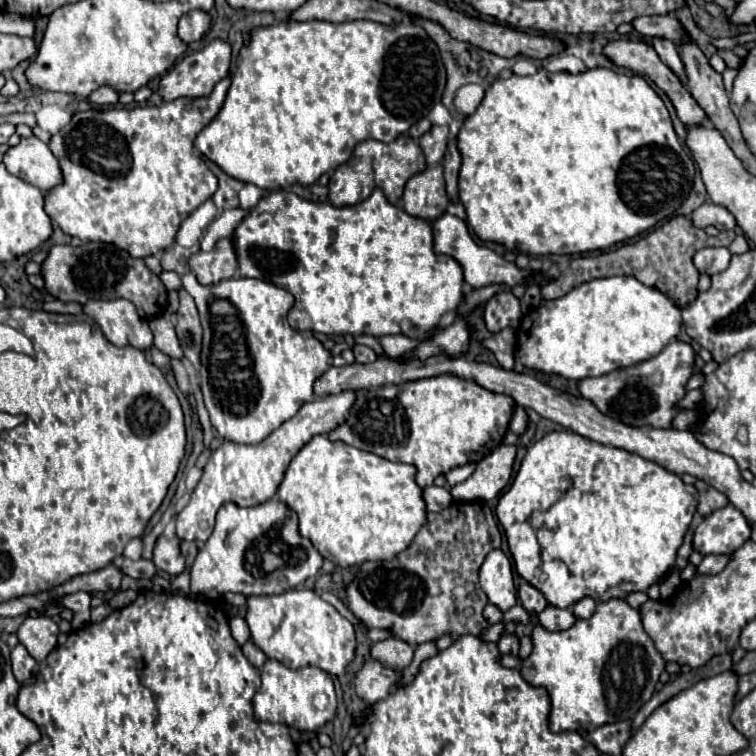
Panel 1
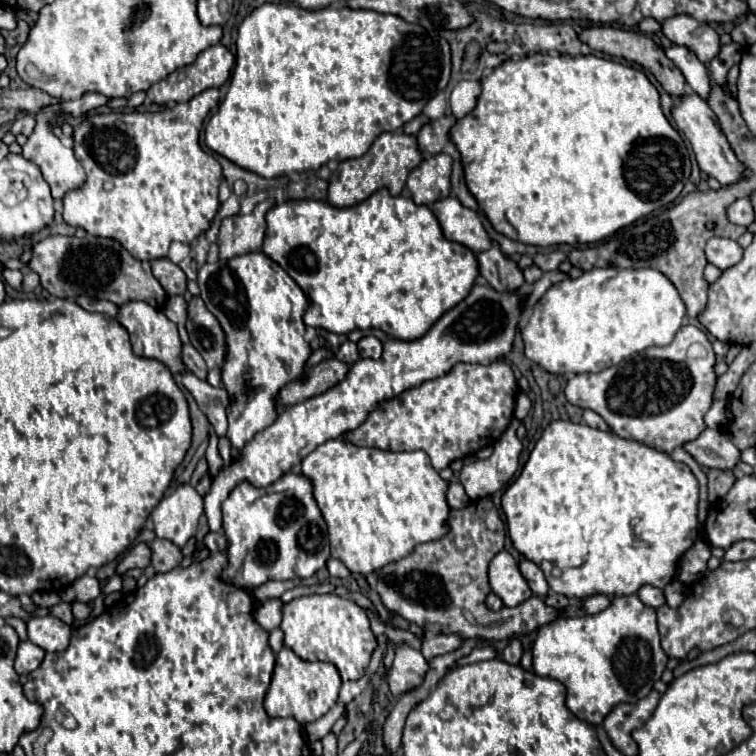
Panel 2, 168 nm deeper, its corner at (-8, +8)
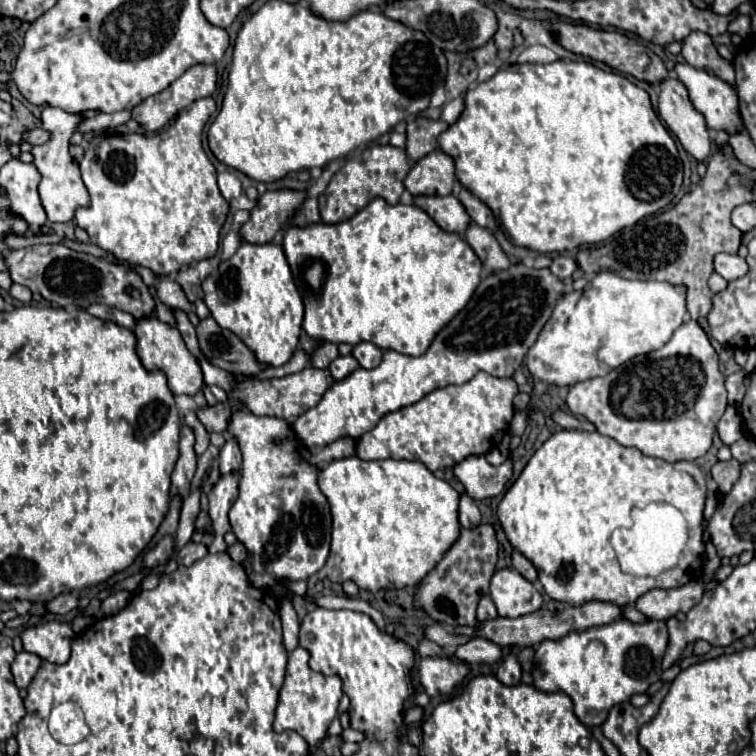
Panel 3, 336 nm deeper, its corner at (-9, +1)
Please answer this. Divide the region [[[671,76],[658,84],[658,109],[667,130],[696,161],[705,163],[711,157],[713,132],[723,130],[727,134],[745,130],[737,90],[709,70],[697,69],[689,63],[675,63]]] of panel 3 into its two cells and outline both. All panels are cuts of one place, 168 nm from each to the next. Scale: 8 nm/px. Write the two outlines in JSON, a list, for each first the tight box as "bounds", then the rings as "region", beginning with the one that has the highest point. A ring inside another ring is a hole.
[{"bounds":[671,63,745,134],"region":[[[675,63],[672,67],[671,73],[673,77],[682,82],[684,87],[688,90],[691,103],[704,115],[706,125],[709,129],[714,131],[723,130],[727,134],[735,131],[745,130],[741,113],[739,112],[739,99],[737,90],[724,82],[719,76],[709,72],[709,70],[697,69],[692,67],[689,63]]]},{"bounds":[657,76,713,163],"region":[[[671,76],[669,79],[663,80],[662,83],[658,84],[658,89],[657,114],[667,126],[667,130],[677,137],[689,156],[698,162],[705,163],[711,157],[710,147],[712,147],[713,132],[707,127],[704,115],[696,110],[696,107],[691,103],[688,90],[677,78]]]}]

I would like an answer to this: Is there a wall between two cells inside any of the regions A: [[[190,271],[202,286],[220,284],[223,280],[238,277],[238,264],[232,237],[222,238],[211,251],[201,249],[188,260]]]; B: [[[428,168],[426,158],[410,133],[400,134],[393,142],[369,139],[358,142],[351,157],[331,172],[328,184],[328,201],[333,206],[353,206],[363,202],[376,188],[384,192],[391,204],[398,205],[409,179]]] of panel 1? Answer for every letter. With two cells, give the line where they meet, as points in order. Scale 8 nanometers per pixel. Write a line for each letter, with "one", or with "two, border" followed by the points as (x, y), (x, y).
A: one
B: one

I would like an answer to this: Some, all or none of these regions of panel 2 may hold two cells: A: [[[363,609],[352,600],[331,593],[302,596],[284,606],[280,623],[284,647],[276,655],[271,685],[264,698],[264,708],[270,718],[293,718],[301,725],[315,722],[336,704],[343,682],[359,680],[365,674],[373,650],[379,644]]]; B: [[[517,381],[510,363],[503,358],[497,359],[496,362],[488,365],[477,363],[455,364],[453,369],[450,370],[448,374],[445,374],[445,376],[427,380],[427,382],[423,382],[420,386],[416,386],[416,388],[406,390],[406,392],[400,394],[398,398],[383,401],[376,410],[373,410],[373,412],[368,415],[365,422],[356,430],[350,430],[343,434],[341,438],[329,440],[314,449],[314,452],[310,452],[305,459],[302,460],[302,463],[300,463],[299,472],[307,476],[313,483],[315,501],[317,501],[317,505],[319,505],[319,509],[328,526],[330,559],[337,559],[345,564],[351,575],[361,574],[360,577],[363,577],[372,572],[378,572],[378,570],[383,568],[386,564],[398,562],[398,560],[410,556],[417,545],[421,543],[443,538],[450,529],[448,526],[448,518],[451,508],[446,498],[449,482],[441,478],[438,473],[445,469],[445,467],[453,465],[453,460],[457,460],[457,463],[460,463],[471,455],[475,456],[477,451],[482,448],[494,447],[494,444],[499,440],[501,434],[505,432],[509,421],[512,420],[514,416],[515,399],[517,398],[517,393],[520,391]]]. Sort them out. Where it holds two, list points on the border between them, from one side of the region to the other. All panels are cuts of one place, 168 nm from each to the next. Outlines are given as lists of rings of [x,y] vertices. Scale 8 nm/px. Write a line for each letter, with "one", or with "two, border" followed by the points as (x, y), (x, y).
A: two, border (284, 646), (290, 647), (302, 659), (330, 662), (336, 668), (342, 682)
B: two, border (341, 438), (357, 445), (384, 450), (421, 449), (428, 455), (430, 464), (438, 472)

